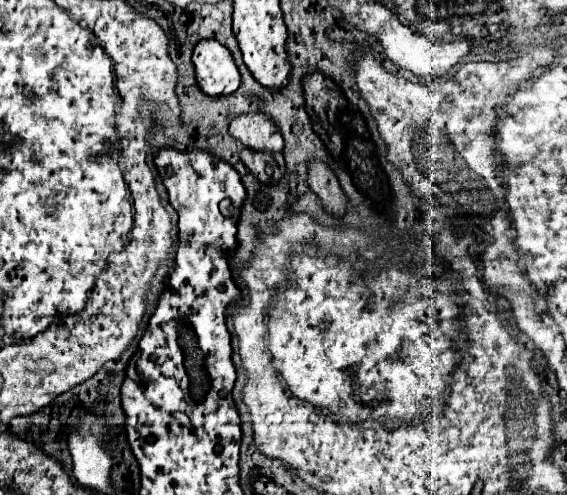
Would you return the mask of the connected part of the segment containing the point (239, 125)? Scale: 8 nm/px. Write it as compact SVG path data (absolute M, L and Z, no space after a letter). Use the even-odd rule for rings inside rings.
M244 113L230 121L230 135L238 139L244 147L252 147L256 151L278 153L284 147L284 139L280 129L268 115L264 113Z

